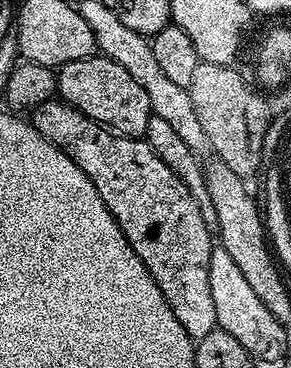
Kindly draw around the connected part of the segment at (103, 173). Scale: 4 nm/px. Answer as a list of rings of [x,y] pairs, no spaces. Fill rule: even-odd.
[[[63,100],[38,105],[32,110],[31,123],[39,135],[55,143],[95,183],[99,199],[103,199],[107,211],[119,223],[135,255],[151,271],[151,279],[159,283],[159,291],[163,291],[163,299],[175,311],[175,319],[183,323],[183,331],[189,337],[200,339],[216,329],[209,278],[215,237],[207,223],[203,223],[199,206],[191,199],[191,191],[183,187],[179,175],[155,155],[148,141],[114,133]]]

